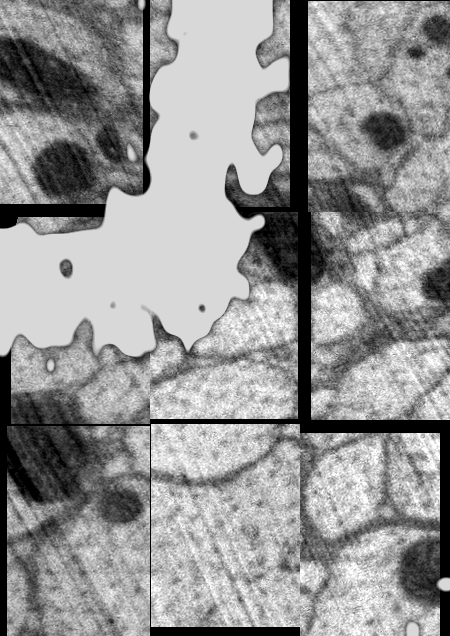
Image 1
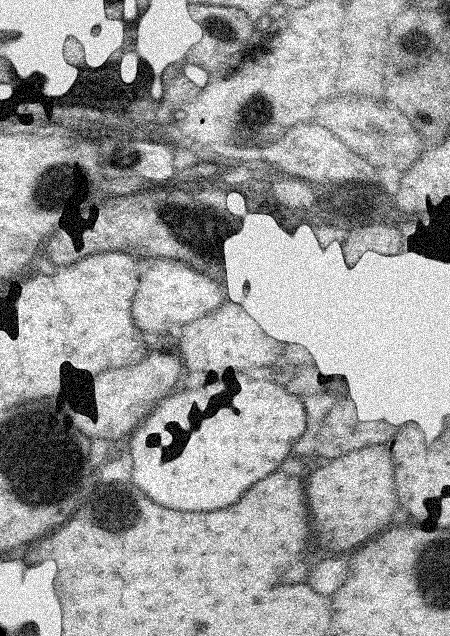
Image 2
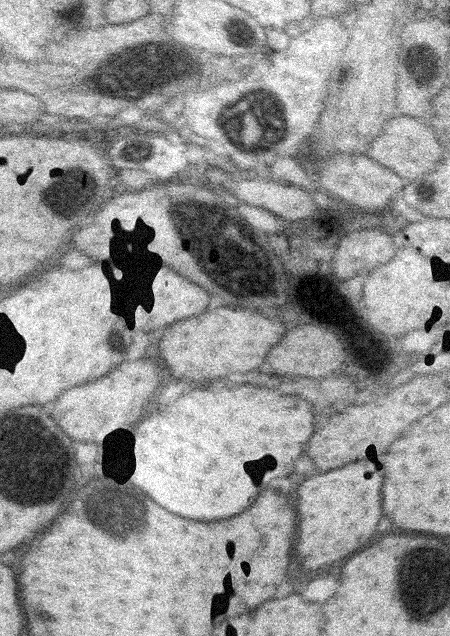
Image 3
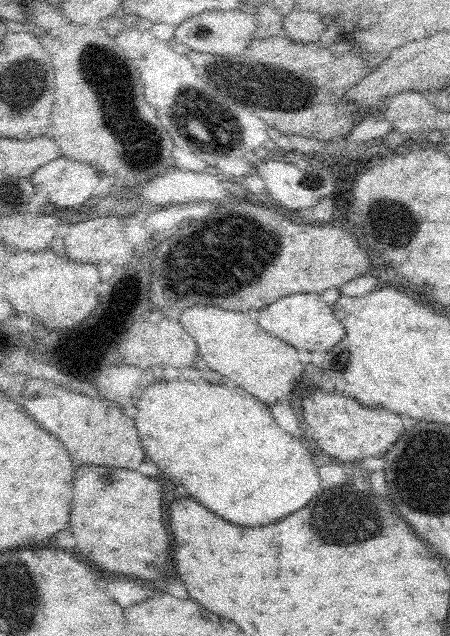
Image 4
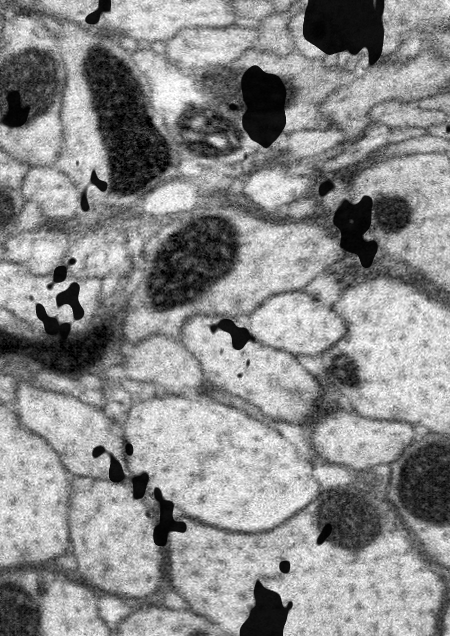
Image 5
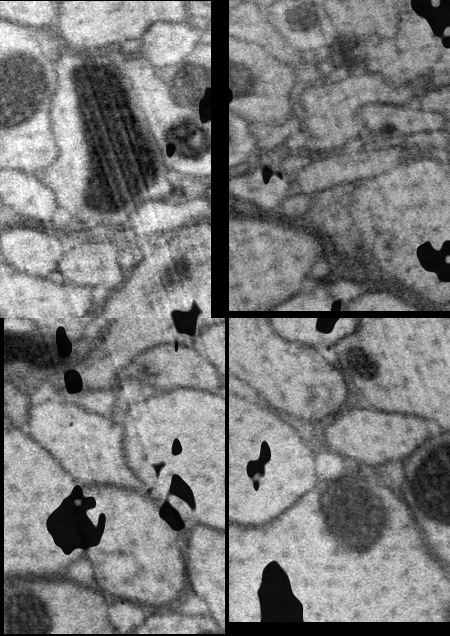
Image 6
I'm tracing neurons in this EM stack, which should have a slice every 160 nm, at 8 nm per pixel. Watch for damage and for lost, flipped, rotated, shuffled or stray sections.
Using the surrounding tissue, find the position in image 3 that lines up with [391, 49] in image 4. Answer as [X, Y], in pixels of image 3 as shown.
[42, 53]

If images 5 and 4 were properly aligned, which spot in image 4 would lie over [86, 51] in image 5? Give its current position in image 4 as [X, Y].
[81, 55]

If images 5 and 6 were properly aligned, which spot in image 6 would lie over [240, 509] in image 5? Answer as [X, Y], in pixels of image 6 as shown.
[242, 492]

